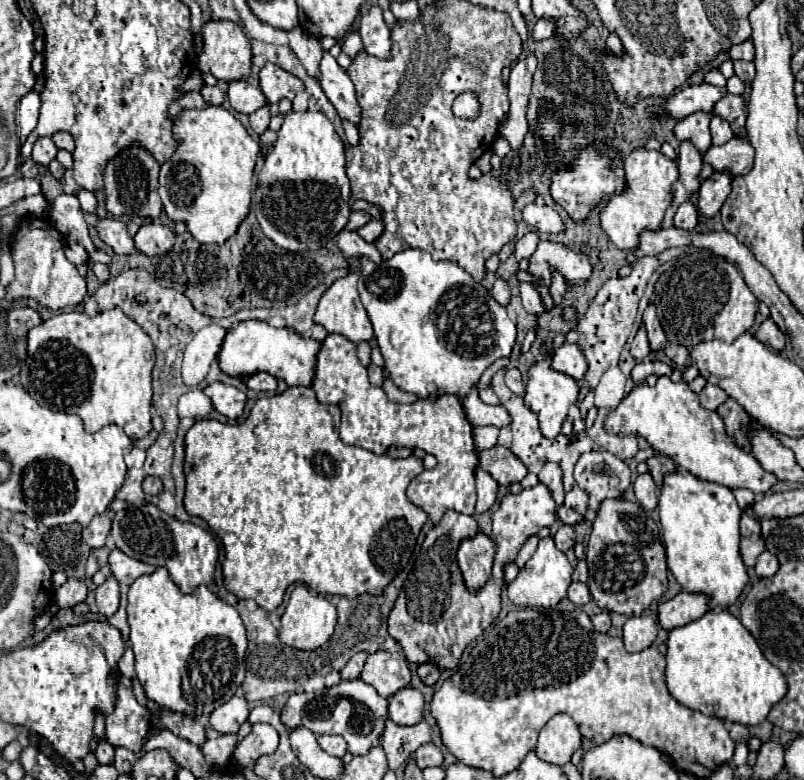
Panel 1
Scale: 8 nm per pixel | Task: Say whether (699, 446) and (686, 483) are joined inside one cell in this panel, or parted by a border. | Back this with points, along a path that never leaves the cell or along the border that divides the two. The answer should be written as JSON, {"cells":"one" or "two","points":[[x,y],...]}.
{"cells":"two","points":[[677,469],[688,471],[691,475],[703,481],[725,485],[725,487],[733,490]]}

